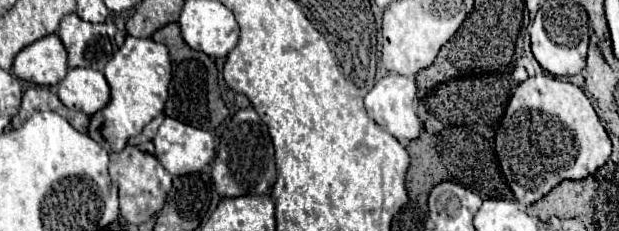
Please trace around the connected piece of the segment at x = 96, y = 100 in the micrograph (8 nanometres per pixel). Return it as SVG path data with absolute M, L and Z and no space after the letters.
M71 68L59 82L57 96L67 108L93 116L109 104L111 88L103 72L91 68Z

